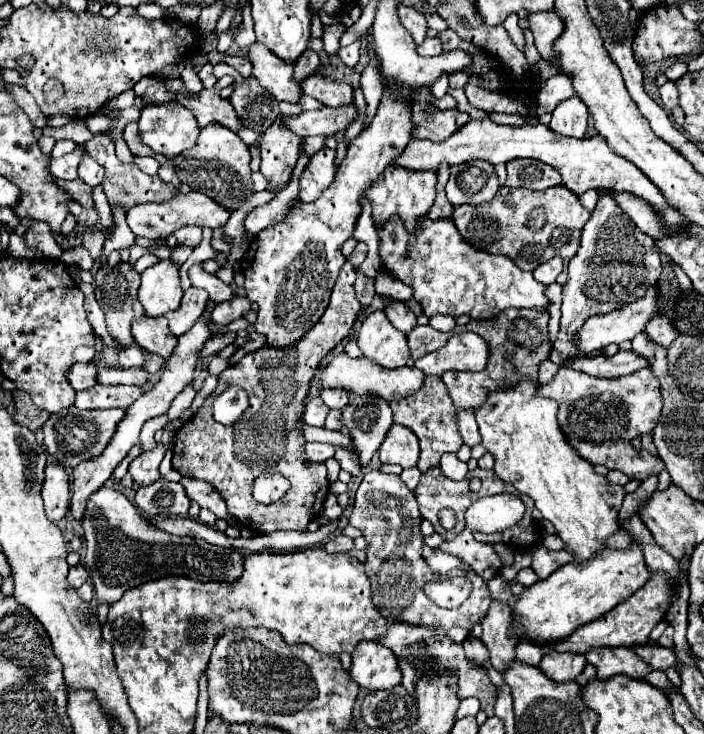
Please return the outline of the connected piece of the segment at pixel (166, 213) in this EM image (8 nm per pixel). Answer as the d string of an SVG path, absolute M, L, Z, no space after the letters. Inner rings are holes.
M189 191L187 195L177 193L173 195L173 199L165 201L165 203L141 203L137 207L131 207L127 211L127 223L131 227L131 231L139 237L149 237L149 239L165 239L167 235L175 233L181 227L187 225L199 225L199 227L223 227L229 219L229 211L223 209L221 205L213 203L211 199L207 199L205 195L197 193L197 191Z

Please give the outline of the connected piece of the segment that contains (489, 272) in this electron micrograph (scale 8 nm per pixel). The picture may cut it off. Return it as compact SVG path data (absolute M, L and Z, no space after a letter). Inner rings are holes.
M393 215L389 223L377 225L381 265L405 285L411 285L413 299L427 317L433 315L469 315L489 319L507 307L549 307L543 295L545 285L537 283L529 271L521 271L509 257L477 251L461 239L451 219L421 219L417 235L409 235L401 219Z

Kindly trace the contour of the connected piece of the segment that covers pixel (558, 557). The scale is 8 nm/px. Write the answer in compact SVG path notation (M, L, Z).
M535 547L533 551L533 563L531 569L537 573L539 581L547 579L553 571L557 571L559 567L563 567L565 563L571 563L573 555L569 555L569 551L549 551L545 547Z

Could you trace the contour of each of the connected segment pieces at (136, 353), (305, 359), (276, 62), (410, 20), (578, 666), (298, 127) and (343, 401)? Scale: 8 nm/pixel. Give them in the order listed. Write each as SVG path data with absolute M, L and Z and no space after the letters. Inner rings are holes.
M139 345L123 349L123 351L119 351L119 361L123 367L143 367L143 363L145 363L143 349Z
M345 261L321 321L295 347L261 347L259 351L245 355L235 367L225 369L219 375L219 383L213 395L207 397L199 413L177 431L177 443L173 447L173 469L177 469L181 475L209 481L225 499L229 513L255 533L267 535L279 529L305 531L307 523L323 509L325 495L329 493L327 469L323 463L305 459L301 419L309 383L315 371L319 369L325 355L349 335L349 329L361 311L353 287L355 277L357 275L351 261ZM229 385L237 385L247 391L249 409L235 423L221 425L213 419L213 399ZM271 467L277 467L277 471L289 479L291 487L279 501L263 505L253 499L253 481L261 471Z
M253 43L249 47L249 61L253 63L253 77L261 87L271 91L275 99L299 103L303 93L293 77L293 63L277 59L277 55L273 55L267 47L261 47L261 43Z
M399 5L399 19L403 23L403 27L413 35L413 41L417 45L423 43L425 33L427 33L427 21L419 11L413 11L413 7L405 7Z
M549 651L543 655L539 669L553 681L565 683L565 681L573 681L581 675L581 671L585 669L587 659L583 655L577 653L557 653L557 651Z
M323 107L319 111L303 111L297 117L283 117L287 127L299 135L323 135L333 137L339 131L345 131L357 119L357 107Z
M323 389L321 393L321 399L325 401L325 405L329 409L343 409L347 405L347 393L341 391L341 389Z

